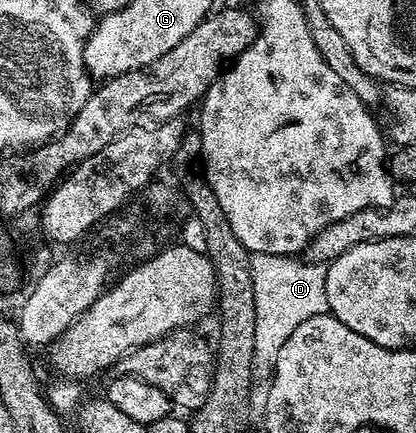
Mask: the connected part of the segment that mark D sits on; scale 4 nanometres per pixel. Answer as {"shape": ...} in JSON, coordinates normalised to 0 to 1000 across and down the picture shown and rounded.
{"shape":[[[654,584],[601,587],[601,635],[611,670],[615,764],[611,764],[608,852],[618,878],[642,878],[656,864],[673,806],[714,753],[743,732],[791,721],[786,621],[779,607],[745,607],[709,591]]]}

